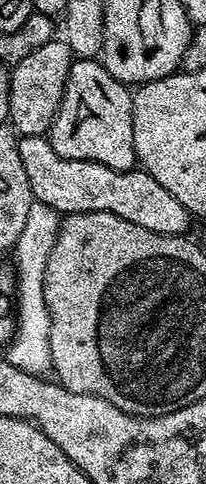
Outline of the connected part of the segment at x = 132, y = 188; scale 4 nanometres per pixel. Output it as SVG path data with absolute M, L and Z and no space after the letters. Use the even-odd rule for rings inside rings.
M23 135L19 138L18 148L35 200L48 205L59 216L103 211L116 213L116 217L124 217L124 221L132 221L132 225L140 225L140 229L152 229L152 233L186 235L189 232L190 211L184 209L184 205L180 205L180 201L176 201L176 197L172 197L172 193L168 193L168 189L147 171L117 171L96 161L65 159L52 149L46 135Z

